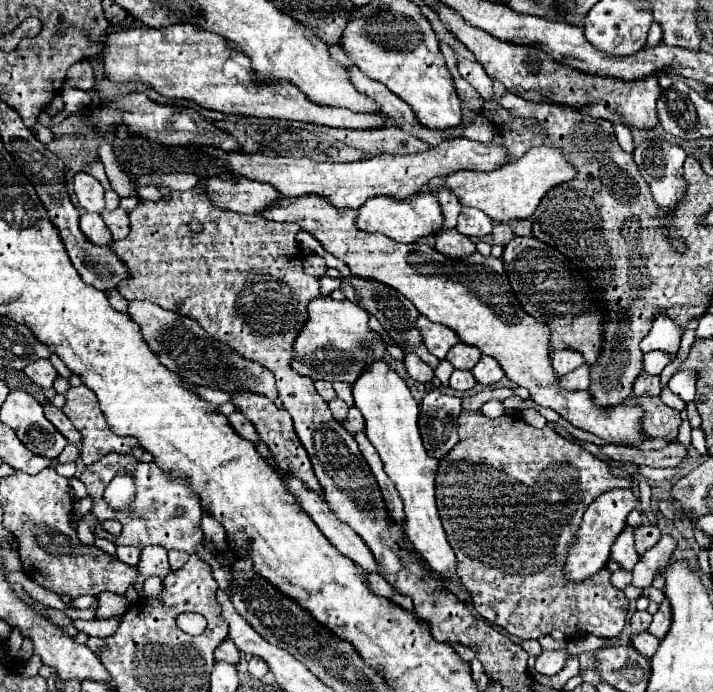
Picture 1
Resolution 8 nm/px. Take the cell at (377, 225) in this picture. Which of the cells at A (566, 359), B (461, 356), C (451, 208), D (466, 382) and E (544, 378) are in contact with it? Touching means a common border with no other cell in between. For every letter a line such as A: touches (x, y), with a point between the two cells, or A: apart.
A: apart
B: apart
C: touches (440, 210)
D: apart
E: touches (379, 233)

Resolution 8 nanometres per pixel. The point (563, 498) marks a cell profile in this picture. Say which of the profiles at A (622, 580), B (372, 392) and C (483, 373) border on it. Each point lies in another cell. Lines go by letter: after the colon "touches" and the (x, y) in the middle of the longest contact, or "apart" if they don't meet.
A: touches (615, 585)
B: touches (441, 521)
C: apart

